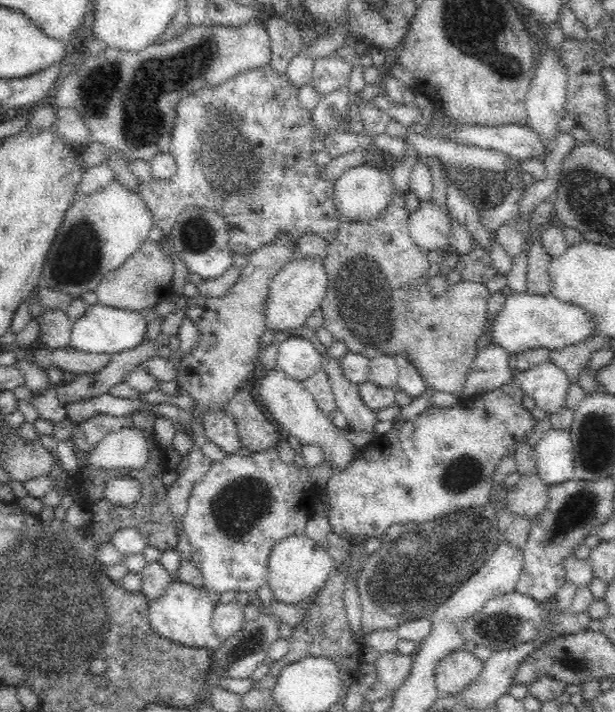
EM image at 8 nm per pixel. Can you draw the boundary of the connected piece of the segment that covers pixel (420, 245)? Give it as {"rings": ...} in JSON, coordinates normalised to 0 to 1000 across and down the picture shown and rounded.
{"rings":[[[702,281],[685,285],[668,301],[665,312],[667,336],[688,357],[714,355],[732,348],[728,331],[733,316],[725,298],[712,287],[696,285],[702,285]]]}

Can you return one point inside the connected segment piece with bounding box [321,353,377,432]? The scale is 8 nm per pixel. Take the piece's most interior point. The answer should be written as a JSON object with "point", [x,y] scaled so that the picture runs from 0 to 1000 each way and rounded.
{"point":[564,555]}

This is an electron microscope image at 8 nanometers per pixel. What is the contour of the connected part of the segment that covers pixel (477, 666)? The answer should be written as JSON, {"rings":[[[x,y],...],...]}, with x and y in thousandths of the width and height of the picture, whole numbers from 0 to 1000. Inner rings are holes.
{"rings":[[[754,910],[724,921],[711,938],[712,978],[738,978],[756,969],[782,948],[787,931],[769,914],[758,914]]]}

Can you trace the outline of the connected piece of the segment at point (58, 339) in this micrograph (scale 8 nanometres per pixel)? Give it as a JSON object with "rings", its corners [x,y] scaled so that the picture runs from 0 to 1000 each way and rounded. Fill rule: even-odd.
{"rings":[[[75,433],[59,449],[67,461],[67,486],[78,492],[104,492],[111,487],[119,452],[107,437]]]}

